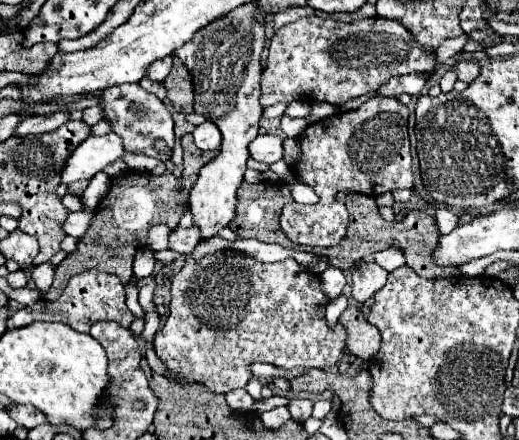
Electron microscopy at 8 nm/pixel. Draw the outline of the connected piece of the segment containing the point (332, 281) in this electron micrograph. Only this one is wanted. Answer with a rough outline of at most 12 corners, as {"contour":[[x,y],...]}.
{"contour":[[329,267],[319,275],[321,291],[335,301],[345,289],[341,269]]}

